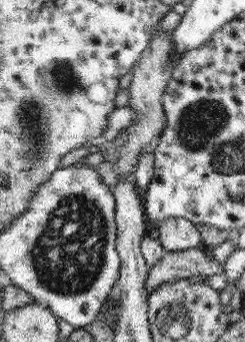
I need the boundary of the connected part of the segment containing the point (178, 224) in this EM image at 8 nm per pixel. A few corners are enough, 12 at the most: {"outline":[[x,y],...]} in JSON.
{"outline":[[166,220],[157,236],[167,251],[195,248],[203,241],[197,225]]}

